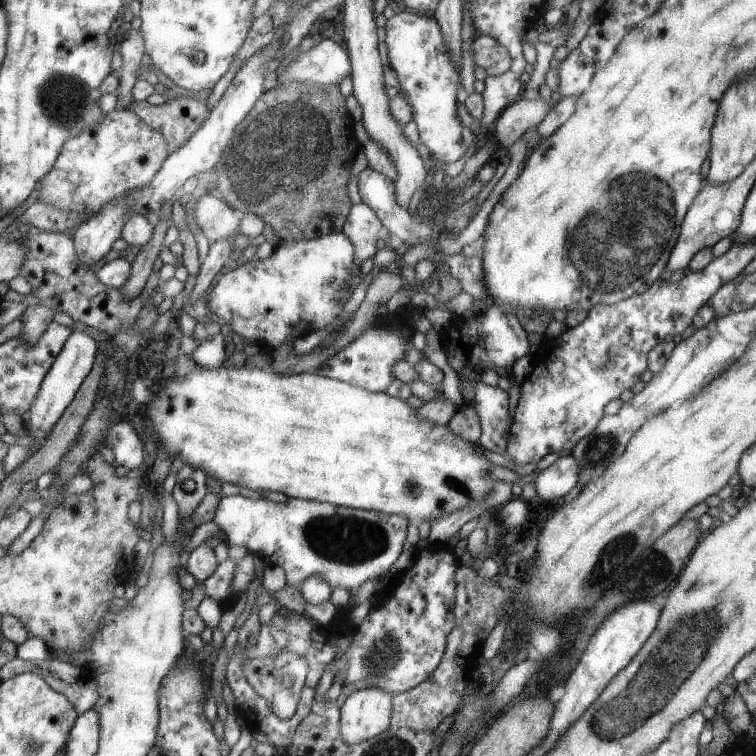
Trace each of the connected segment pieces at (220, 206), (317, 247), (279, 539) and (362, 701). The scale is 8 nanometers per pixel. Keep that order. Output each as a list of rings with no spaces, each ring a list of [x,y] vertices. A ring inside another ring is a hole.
[[[212,192],[201,195],[194,204],[194,221],[209,244],[238,234],[240,216],[239,211],[233,210]]]
[[[342,231],[323,234],[314,239],[299,239],[298,241],[281,241],[278,246],[275,246],[266,258],[257,259],[255,262],[249,260],[247,263],[238,266],[232,270],[223,273],[217,284],[211,288],[209,296],[206,300],[206,306],[209,313],[219,322],[229,324],[231,332],[235,337],[236,342],[241,343],[243,340],[250,341],[256,346],[270,347],[271,351],[275,348],[283,348],[283,344],[295,344],[295,340],[303,340],[303,336],[307,336],[311,332],[323,332],[323,327],[331,324],[339,312],[337,310],[337,290],[341,288],[345,276],[347,276],[347,268],[349,264],[355,260],[355,248],[351,244],[348,236],[345,236]]]
[[[241,496],[222,498],[212,521],[225,533],[227,544],[243,544],[249,553],[264,553],[266,564],[281,566],[287,584],[298,588],[305,578],[317,573],[332,586],[332,590],[343,587],[349,592],[356,591],[365,580],[379,579],[387,574],[389,567],[403,550],[403,540],[409,524],[409,520],[399,515],[335,506],[321,501],[287,497],[285,502],[278,503],[262,497],[249,499]]]
[[[375,687],[346,696],[338,720],[342,739],[354,745],[383,732],[390,724],[391,697]]]

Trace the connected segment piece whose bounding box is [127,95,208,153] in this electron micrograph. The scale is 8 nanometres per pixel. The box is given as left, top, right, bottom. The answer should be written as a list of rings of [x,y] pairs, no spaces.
[[[170,96],[169,102],[150,105],[147,101],[133,101],[127,108],[151,128],[162,133],[169,153],[179,148],[202,125],[208,106],[206,99]]]

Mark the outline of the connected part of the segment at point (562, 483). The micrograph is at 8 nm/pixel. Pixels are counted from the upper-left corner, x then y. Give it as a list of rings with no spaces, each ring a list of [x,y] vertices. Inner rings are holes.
[[[571,455],[559,457],[535,478],[540,498],[561,498],[578,483],[578,464]]]

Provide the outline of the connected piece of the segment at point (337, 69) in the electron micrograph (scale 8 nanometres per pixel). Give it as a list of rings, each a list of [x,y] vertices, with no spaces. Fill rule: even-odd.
[[[318,39],[286,66],[276,70],[277,85],[294,82],[333,84],[350,77],[350,62],[345,49],[330,39]]]

